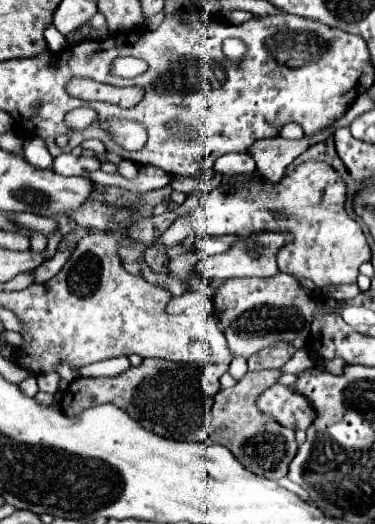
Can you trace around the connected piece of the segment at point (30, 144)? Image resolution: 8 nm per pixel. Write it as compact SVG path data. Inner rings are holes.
M24 140L24 158L34 166L34 168L52 168L52 156L46 152L42 140Z

